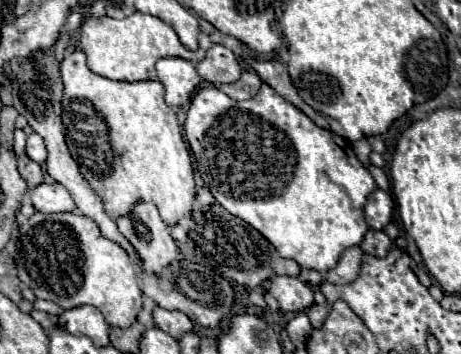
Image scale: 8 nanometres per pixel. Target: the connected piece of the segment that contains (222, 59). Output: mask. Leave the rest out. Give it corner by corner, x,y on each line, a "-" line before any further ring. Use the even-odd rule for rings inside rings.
213,44
211,50
207,50
207,56
203,58
203,62
197,64
197,72
203,80
215,86
235,82
243,74
235,54
221,44

